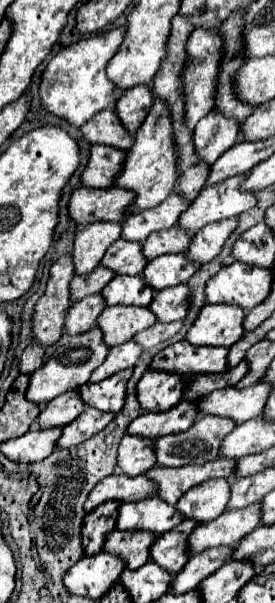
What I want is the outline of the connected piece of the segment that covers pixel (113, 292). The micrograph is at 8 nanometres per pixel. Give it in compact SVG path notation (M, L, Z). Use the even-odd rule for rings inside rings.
M139 275L135 277L115 277L103 289L103 299L107 305L139 305L147 307L153 299L153 289L143 285Z

